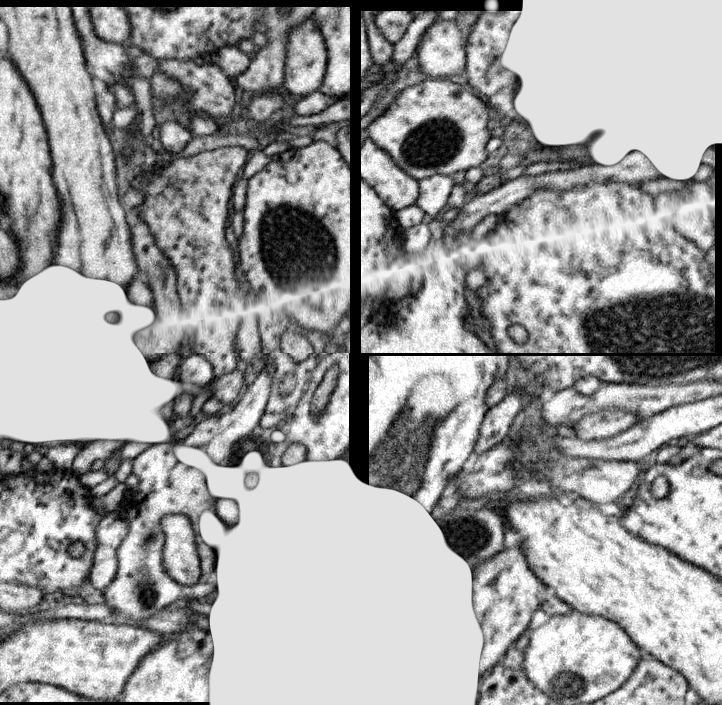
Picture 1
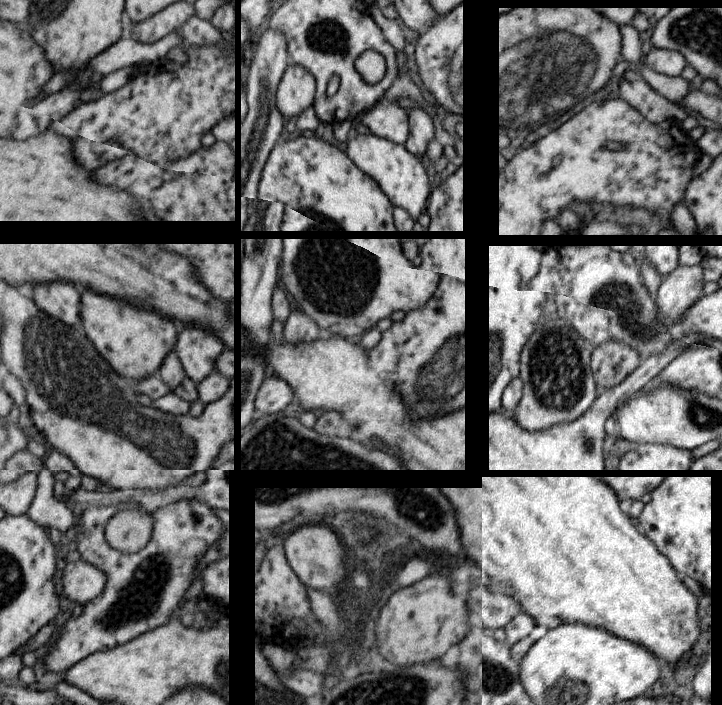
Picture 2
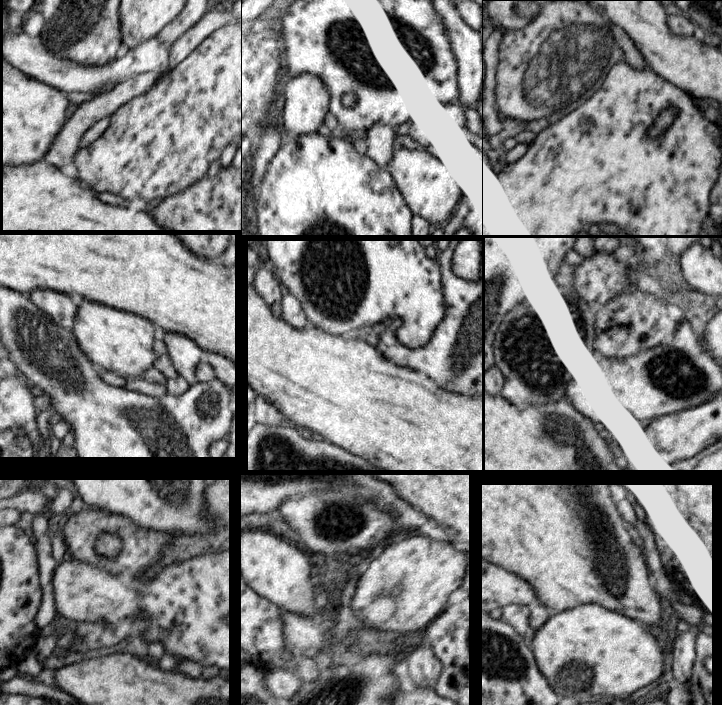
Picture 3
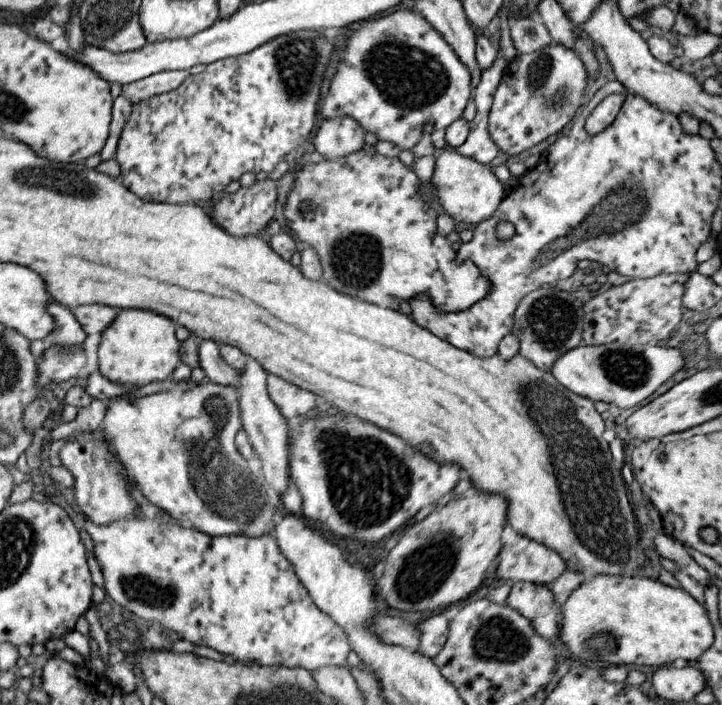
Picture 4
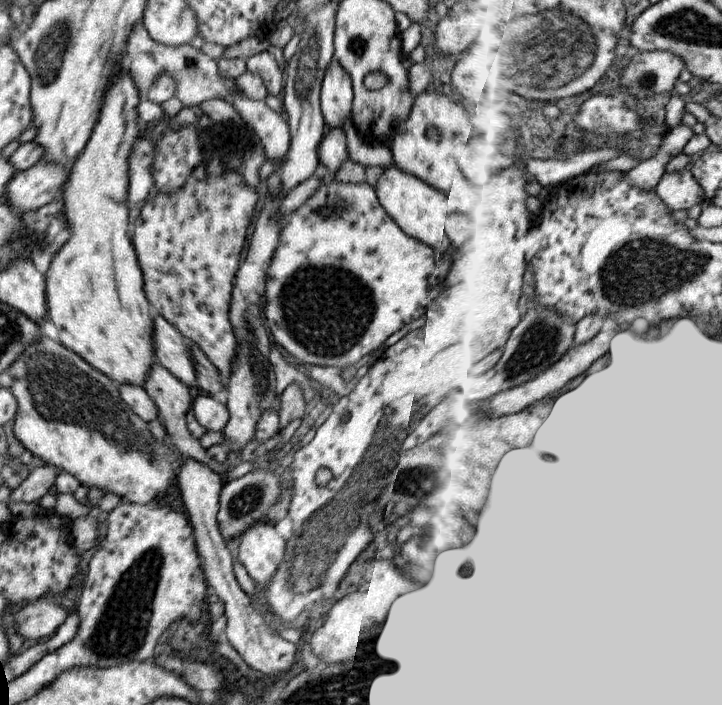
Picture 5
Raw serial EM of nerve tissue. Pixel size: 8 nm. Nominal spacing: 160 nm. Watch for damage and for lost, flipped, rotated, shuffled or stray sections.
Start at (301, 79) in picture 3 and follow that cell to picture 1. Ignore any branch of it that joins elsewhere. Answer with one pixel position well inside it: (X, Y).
(305, 63)

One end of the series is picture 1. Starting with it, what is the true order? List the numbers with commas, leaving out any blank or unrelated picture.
1, 5, 2, 3, 4

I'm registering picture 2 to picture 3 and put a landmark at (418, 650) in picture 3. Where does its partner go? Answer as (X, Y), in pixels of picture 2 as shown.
(450, 688)

